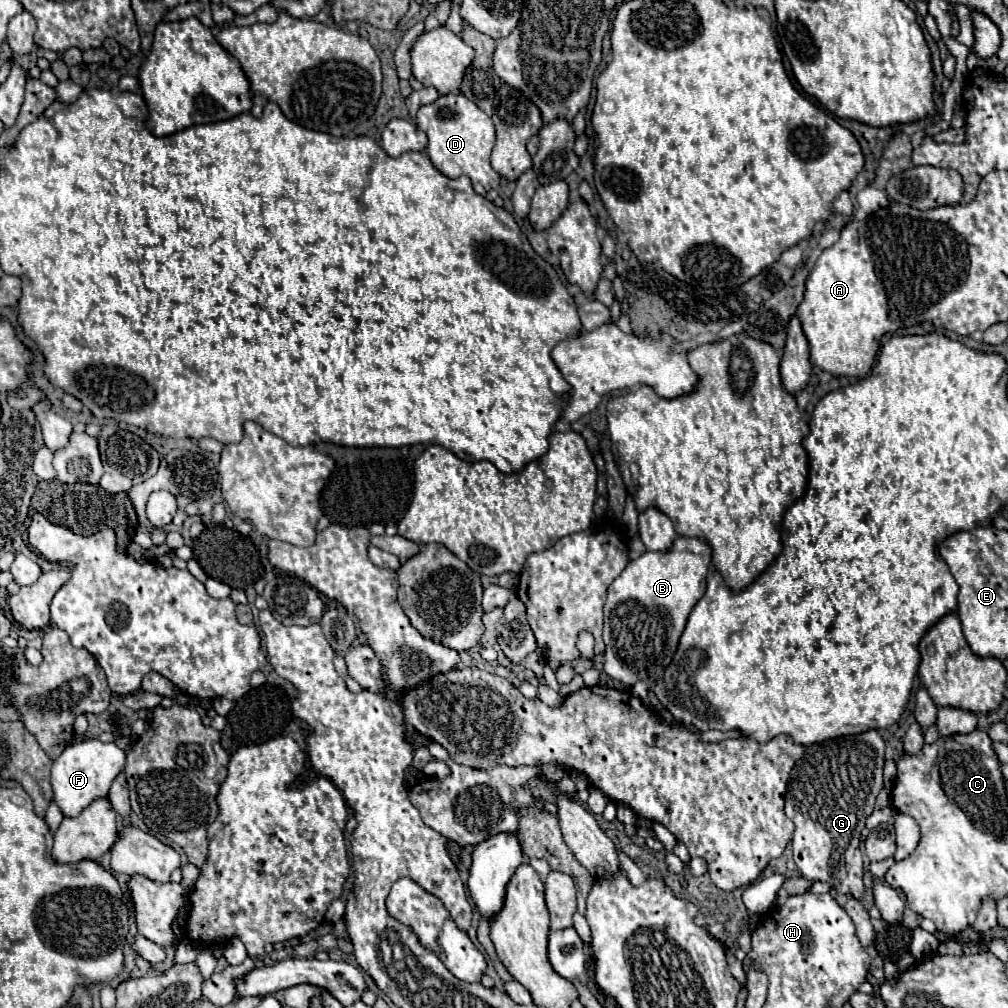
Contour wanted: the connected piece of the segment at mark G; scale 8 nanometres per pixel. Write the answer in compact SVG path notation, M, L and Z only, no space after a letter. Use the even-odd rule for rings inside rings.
M868 730L856 736L842 736L836 740L826 740L814 746L808 746L804 756L794 764L788 792L786 792L786 816L796 824L792 836L794 862L802 874L802 878L810 882L828 882L838 894L852 896L862 900L866 894L864 886L864 868L860 854L860 836L866 824L866 818L874 810L876 796L880 794L882 782L882 764L884 764L884 740L878 730Z

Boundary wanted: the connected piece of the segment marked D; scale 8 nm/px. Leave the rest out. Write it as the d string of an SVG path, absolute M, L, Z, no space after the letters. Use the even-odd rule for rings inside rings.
M446 94L428 106L420 106L416 124L428 134L428 156L432 164L448 178L470 176L478 194L488 194L500 186L500 176L490 166L490 154L494 146L494 124L472 100L462 94Z

